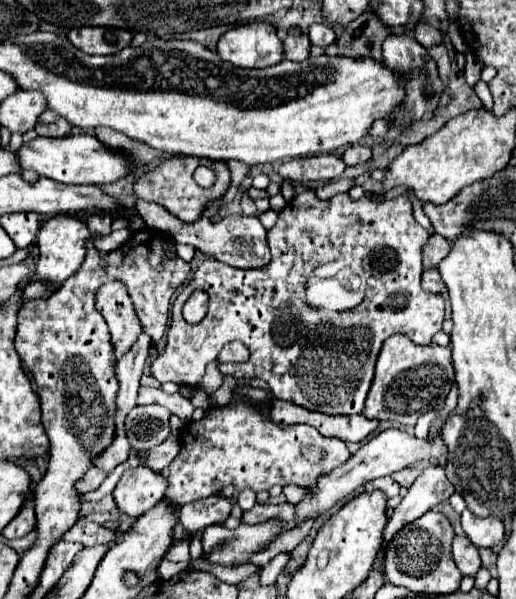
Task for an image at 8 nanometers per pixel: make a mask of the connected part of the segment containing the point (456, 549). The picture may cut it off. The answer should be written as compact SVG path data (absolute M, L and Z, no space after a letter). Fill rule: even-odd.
M464 535L454 537L452 555L454 555L454 561L456 561L458 569L462 571L462 575L476 575L476 571L480 569L478 549Z

